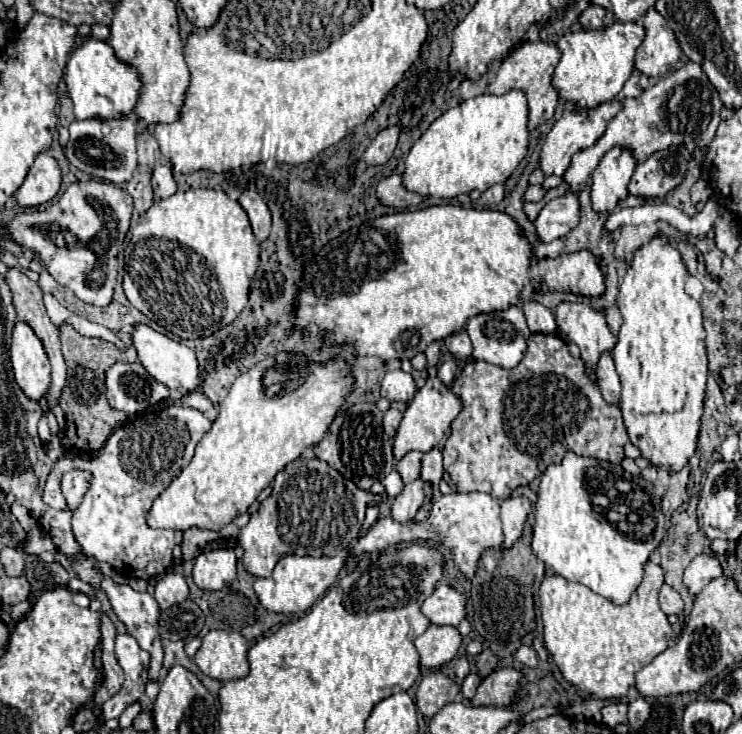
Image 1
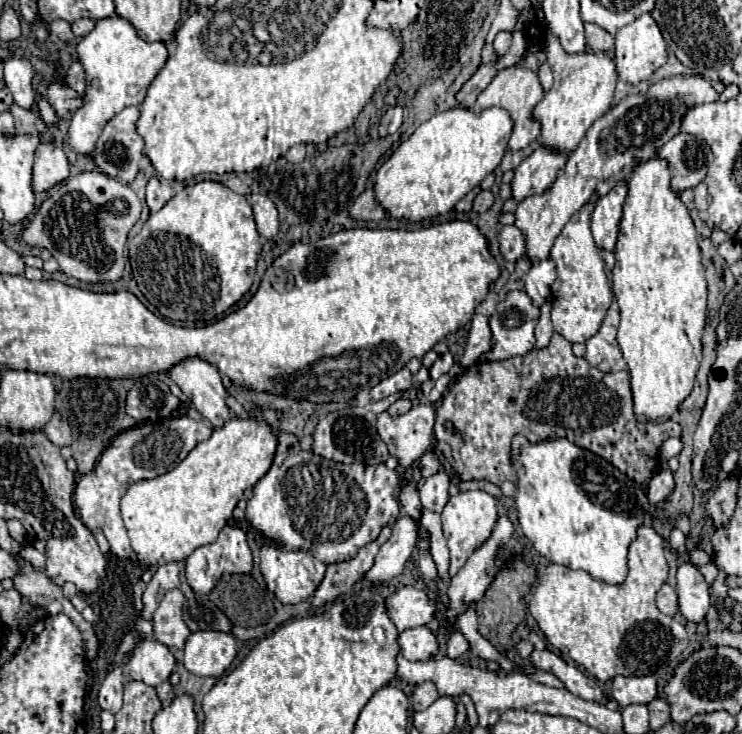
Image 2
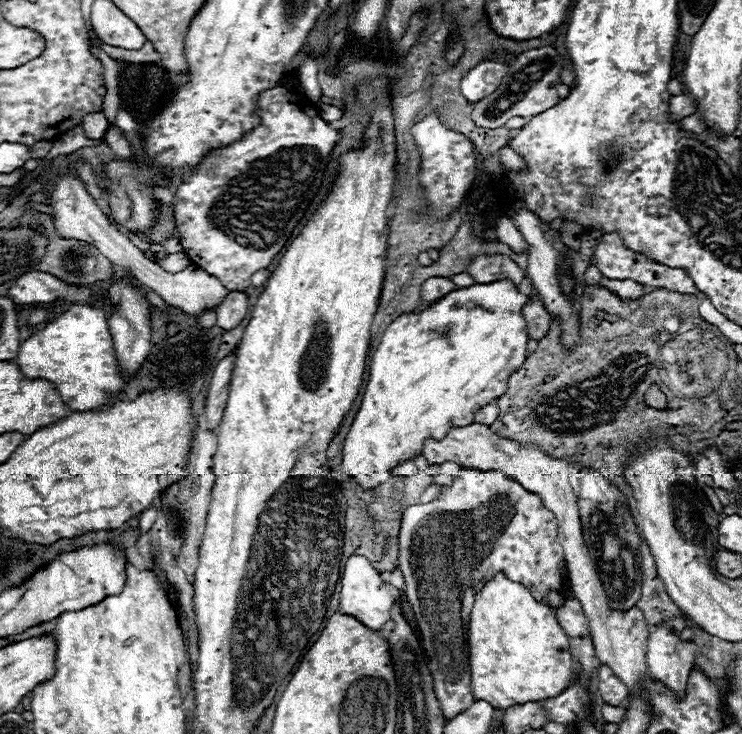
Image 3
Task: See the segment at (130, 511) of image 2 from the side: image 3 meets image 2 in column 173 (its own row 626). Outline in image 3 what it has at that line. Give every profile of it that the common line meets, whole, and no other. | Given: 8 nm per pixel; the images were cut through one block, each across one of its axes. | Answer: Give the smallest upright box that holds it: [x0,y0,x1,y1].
[468,574,574,710]

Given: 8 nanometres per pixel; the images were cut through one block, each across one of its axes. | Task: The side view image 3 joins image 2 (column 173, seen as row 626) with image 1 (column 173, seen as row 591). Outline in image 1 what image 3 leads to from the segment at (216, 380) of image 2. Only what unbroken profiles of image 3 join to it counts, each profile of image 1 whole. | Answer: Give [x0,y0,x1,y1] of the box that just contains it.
[130,324,200,396]

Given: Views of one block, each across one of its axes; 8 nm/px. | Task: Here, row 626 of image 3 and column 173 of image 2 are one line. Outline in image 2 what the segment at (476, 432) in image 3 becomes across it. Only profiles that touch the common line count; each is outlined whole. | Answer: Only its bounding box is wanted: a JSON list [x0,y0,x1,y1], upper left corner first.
[154,588,190,650]

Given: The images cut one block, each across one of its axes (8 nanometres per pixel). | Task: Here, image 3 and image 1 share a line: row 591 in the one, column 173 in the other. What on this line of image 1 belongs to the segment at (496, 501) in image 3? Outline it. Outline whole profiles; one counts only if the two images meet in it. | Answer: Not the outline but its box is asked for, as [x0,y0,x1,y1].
[42,404,212,580]

